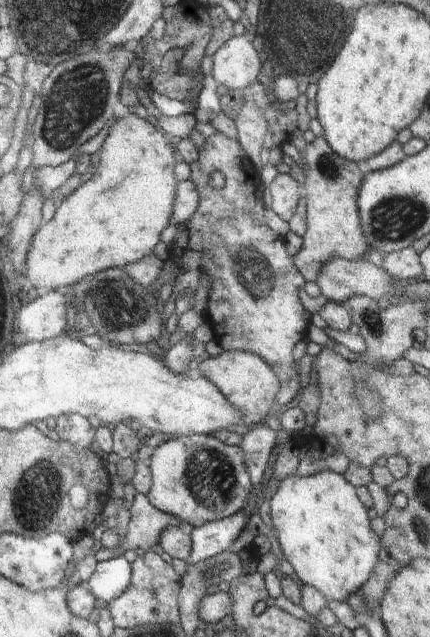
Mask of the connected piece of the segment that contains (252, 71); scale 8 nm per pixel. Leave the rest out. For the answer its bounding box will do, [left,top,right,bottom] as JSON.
[211,35,261,90]

